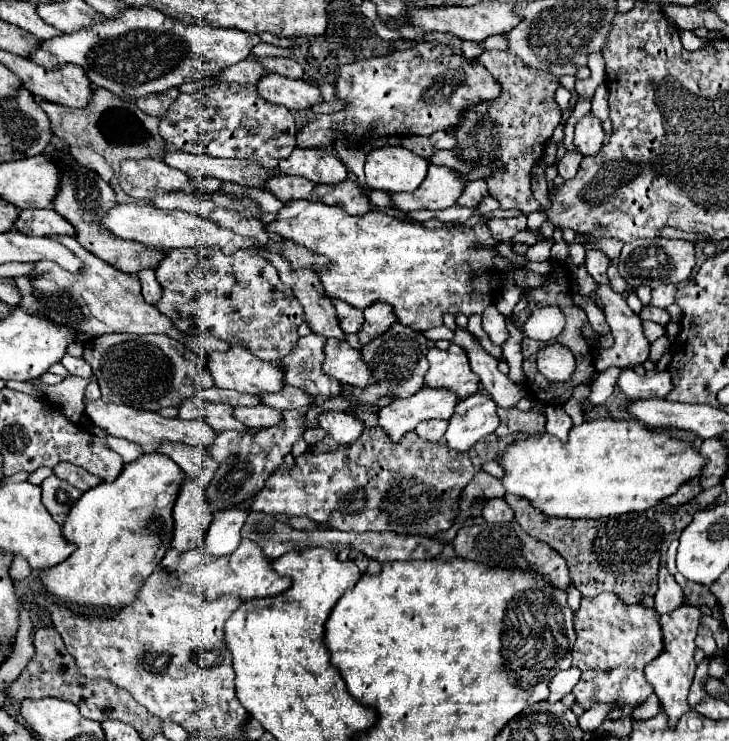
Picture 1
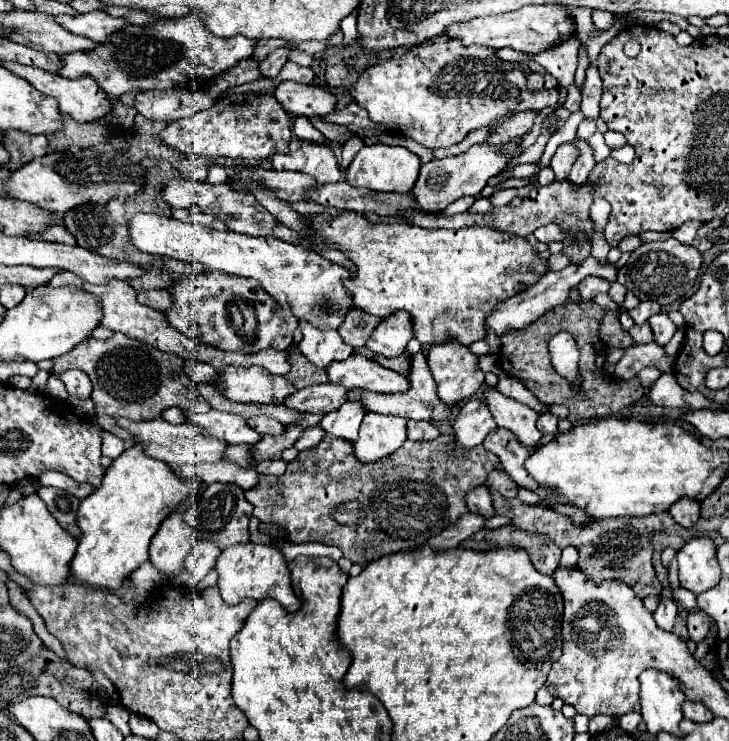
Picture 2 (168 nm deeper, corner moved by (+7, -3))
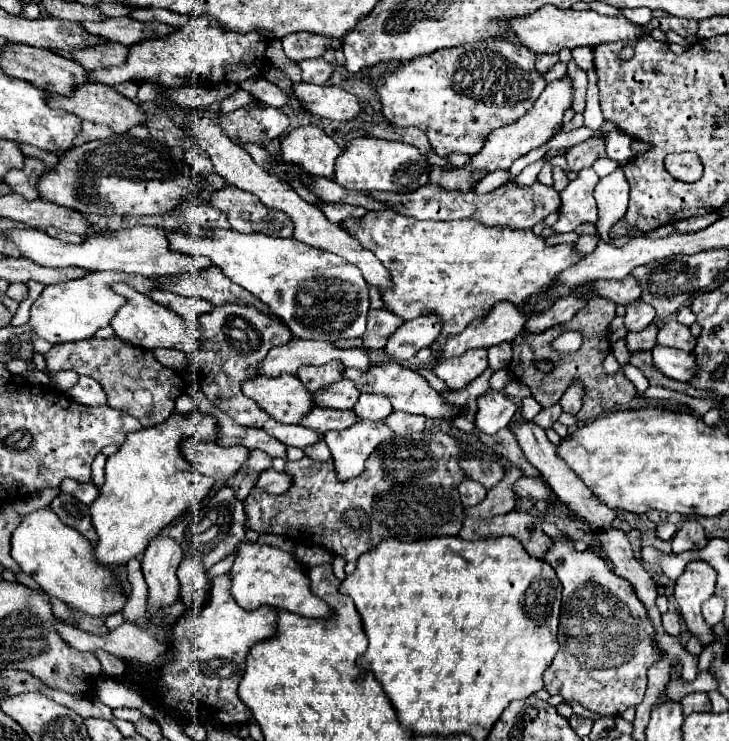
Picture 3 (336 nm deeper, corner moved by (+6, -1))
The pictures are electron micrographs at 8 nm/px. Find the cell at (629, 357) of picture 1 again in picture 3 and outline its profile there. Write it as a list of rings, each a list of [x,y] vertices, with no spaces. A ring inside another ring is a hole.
[[[656,345],[652,349],[652,363],[660,373],[676,381],[690,381],[696,369],[694,355],[664,345]]]

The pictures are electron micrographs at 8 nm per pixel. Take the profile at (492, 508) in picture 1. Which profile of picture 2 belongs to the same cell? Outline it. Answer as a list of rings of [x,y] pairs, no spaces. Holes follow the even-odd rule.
[[[485,485],[471,489],[465,495],[465,501],[467,501],[467,507],[469,507],[471,513],[483,513],[487,517],[495,515],[495,509],[491,505],[491,493],[489,493],[489,489]]]

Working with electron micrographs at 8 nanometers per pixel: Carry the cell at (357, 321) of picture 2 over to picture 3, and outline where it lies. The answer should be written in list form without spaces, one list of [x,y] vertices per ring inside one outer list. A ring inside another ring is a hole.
[[[370,309],[368,311],[368,325],[362,335],[364,349],[382,349],[388,341],[388,337],[402,325],[404,321],[386,311],[386,309]]]

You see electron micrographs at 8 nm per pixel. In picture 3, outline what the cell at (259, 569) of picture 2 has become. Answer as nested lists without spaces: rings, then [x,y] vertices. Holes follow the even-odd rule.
[[[244,541],[238,547],[234,565],[230,569],[230,593],[236,599],[236,603],[244,609],[256,609],[260,605],[268,607],[282,607],[290,613],[302,615],[302,617],[328,617],[330,607],[310,591],[310,579],[298,561],[272,545],[260,545],[252,541]]]

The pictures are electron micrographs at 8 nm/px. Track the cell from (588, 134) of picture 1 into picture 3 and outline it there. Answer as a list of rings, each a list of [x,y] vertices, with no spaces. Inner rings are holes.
[[[582,169],[576,179],[568,183],[568,187],[560,193],[562,207],[560,219],[552,229],[544,229],[544,237],[552,233],[568,233],[574,231],[582,223],[598,221],[598,207],[594,201],[594,187],[598,183],[598,175],[592,169]]]

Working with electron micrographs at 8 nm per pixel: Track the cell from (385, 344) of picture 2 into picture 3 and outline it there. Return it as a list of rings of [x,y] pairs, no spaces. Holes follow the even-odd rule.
[[[420,315],[404,321],[388,339],[384,351],[396,361],[406,361],[422,347],[430,347],[440,337],[440,319],[436,315]]]

